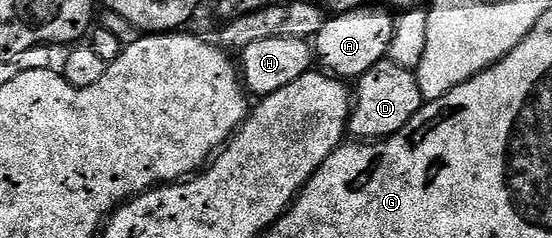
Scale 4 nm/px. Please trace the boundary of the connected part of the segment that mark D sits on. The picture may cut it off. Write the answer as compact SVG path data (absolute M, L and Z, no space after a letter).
M393 60L374 64L355 83L352 115L348 118L348 134L361 142L378 142L406 128L410 120L421 108L426 99L418 88L418 80L411 69L399 66Z

